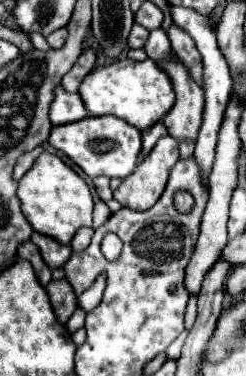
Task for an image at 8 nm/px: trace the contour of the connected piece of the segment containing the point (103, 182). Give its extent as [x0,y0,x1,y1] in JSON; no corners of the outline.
[93,177,113,201]

